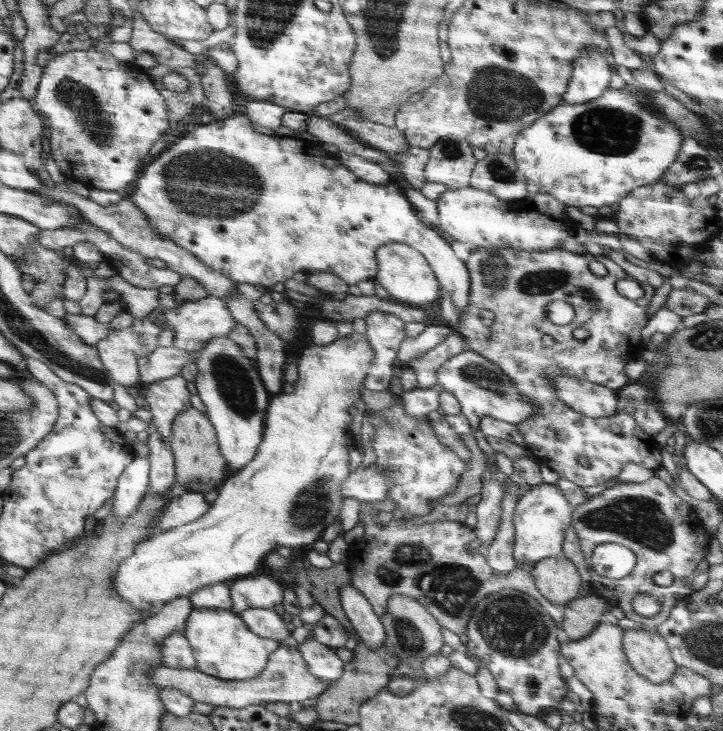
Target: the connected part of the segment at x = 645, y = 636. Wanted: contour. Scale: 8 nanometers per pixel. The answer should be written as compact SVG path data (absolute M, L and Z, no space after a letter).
M646 627L623 631L623 651L636 674L654 684L668 682L678 668L667 642Z

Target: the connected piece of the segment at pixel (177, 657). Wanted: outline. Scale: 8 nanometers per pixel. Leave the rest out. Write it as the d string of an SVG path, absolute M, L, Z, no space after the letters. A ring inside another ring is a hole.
M172 632L159 648L161 664L170 668L194 669L196 659L188 639L179 632Z

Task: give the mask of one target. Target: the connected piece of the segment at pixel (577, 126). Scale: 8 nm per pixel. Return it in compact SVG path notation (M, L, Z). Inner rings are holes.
M628 83L620 89L608 87L598 98L584 104L562 102L555 106L519 132L512 155L518 170L542 192L554 196L554 199L566 206L600 208L618 203L618 200L622 200L635 188L658 181L676 160L683 144L684 138L679 128L671 120L663 120L655 112L651 98L646 95L646 89Z

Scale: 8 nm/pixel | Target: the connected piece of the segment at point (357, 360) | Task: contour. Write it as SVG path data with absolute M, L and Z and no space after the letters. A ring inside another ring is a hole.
M354 331L345 337L338 337L334 342L327 344L326 346L309 346L305 348L299 356L298 361L298 380L292 384L294 392L292 394L286 394L282 392L268 404L267 414L265 416L265 428L263 431L263 440L260 446L256 449L256 456L252 458L252 462L244 466L240 472L234 474L229 479L222 482L220 488L218 488L218 496L209 505L208 510L198 520L194 520L192 523L183 524L177 528L169 529L166 532L157 533L156 535L148 538L146 541L140 542L140 545L136 547L132 556L126 558L120 563L118 568L113 587L118 590L121 601L126 601L131 604L132 607L140 609L143 613L152 614L158 610L164 603L178 599L181 596L189 595L191 592L198 591L199 588L207 587L212 583L219 583L222 581L231 582L238 577L245 576L254 572L255 567L264 559L271 550L278 549L281 546L288 547L295 552L299 551L306 545L313 545L322 538L323 533L329 526L332 526L337 522L337 516L339 516L340 509L342 508L342 495L340 487L344 480L348 479L350 473L350 458L348 446L346 446L346 438L344 435L348 434L350 419L352 414L350 410L352 408L359 408L361 405L360 391L363 389L365 376L368 374L372 359L375 352L371 347L367 334Z

